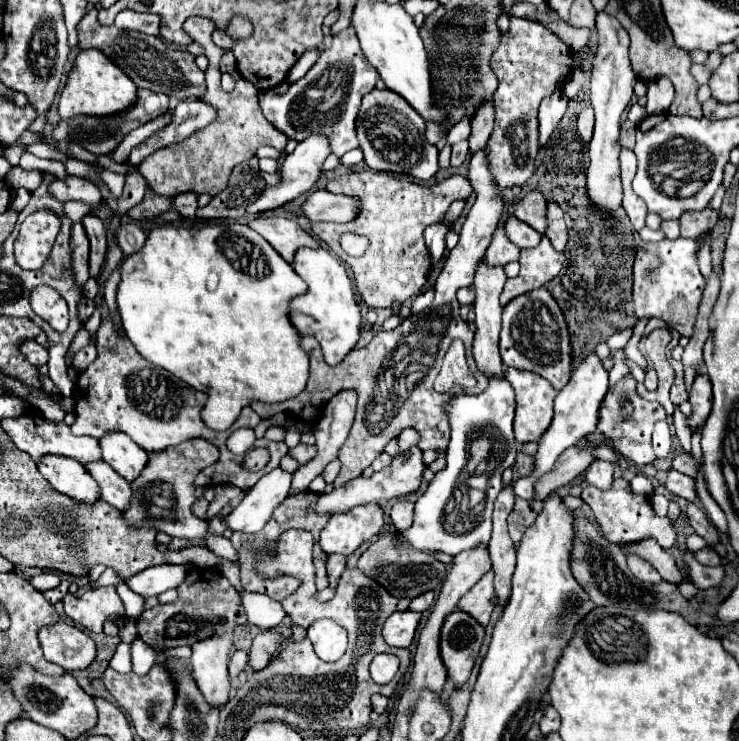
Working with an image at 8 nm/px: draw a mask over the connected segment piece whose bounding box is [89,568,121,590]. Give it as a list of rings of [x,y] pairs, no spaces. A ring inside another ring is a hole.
[[[107,568],[107,570],[99,576],[97,582],[91,582],[91,584],[89,584],[89,588],[95,590],[95,588],[101,588],[101,586],[115,586],[115,584],[121,584],[121,580],[117,578],[117,574],[115,574],[111,568]]]

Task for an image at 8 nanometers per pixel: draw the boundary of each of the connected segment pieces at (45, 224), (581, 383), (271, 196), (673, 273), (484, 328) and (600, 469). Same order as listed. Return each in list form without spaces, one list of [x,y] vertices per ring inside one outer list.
[[[37,210],[25,218],[15,244],[17,264],[25,270],[37,270],[47,260],[59,230],[61,220],[49,210]]]
[[[589,352],[579,368],[573,372],[569,384],[557,394],[555,398],[555,416],[553,422],[549,426],[549,430],[541,436],[539,440],[539,452],[535,454],[535,474],[527,476],[527,478],[519,478],[513,484],[513,490],[519,498],[523,500],[533,500],[533,488],[535,488],[535,480],[539,478],[539,474],[545,474],[547,470],[551,470],[551,466],[555,464],[555,460],[559,458],[559,454],[567,448],[571,448],[577,440],[585,438],[587,434],[591,434],[591,430],[595,430],[597,426],[597,414],[599,414],[599,406],[607,394],[609,388],[609,372],[603,368],[601,358],[595,352]]]
[[[315,134],[315,136],[299,142],[297,148],[291,154],[285,156],[285,160],[283,160],[283,164],[279,168],[281,182],[275,184],[275,186],[267,186],[261,192],[261,196],[247,208],[247,212],[255,214],[255,212],[265,212],[265,210],[275,210],[275,208],[281,208],[283,204],[287,204],[287,202],[303,196],[305,192],[309,192],[315,186],[315,182],[317,182],[317,178],[321,174],[321,166],[323,166],[323,162],[325,162],[327,156],[329,156],[329,146],[327,146],[327,140],[323,136]]]
[[[691,238],[643,242],[633,262],[633,314],[635,318],[655,316],[665,320],[681,336],[693,334],[695,314],[701,302],[705,278],[697,266],[697,242]]]
[[[483,258],[479,260],[477,268],[475,268],[475,342],[473,342],[473,354],[475,354],[475,362],[477,368],[483,370],[487,376],[495,376],[503,372],[503,362],[499,356],[499,332],[501,332],[501,304],[499,304],[499,294],[505,286],[505,270],[503,266],[489,266]]]
[[[605,460],[591,462],[591,466],[585,470],[585,480],[597,486],[599,490],[609,490],[613,482],[613,468],[615,468],[613,462],[605,462]]]

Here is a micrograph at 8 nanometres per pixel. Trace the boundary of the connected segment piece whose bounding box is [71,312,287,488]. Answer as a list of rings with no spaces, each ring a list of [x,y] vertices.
[[[119,312],[109,314],[103,318],[99,330],[97,330],[97,358],[85,372],[79,374],[77,386],[75,386],[75,414],[77,420],[71,426],[71,432],[75,436],[93,436],[103,438],[107,432],[119,430],[127,434],[137,446],[141,446],[147,452],[161,452],[167,446],[177,446],[191,438],[205,438],[207,442],[215,444],[221,450],[219,462],[205,468],[201,474],[195,476],[195,486],[219,486],[219,484],[231,484],[237,488],[251,488],[257,484],[261,474],[267,474],[275,468],[279,468],[279,460],[287,454],[285,442],[271,442],[267,438],[259,438],[255,442],[255,448],[263,446],[271,452],[271,462],[257,474],[245,470],[241,466],[243,456],[237,456],[227,450],[225,440],[237,430],[237,428],[255,428],[259,424],[259,416],[247,406],[243,408],[239,420],[225,432],[213,432],[207,430],[201,422],[201,408],[207,400],[207,394],[197,392],[189,388],[185,382],[171,378],[171,374],[151,362],[147,362],[143,356],[137,354],[131,340],[125,336],[125,330],[121,326],[121,338],[117,336],[117,326],[121,326]]]

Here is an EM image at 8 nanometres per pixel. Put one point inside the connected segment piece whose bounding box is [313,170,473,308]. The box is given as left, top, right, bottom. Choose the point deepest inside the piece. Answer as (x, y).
(393, 212)

